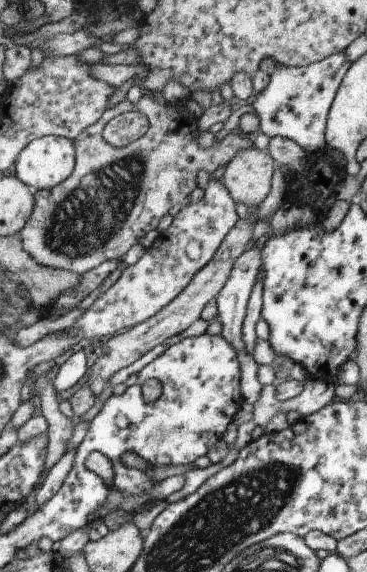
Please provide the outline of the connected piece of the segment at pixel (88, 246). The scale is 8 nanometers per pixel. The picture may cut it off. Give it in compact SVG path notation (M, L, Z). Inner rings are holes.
M144 93L144 95L140 98L138 103L132 104L127 99L121 102L119 105L114 107L113 109L107 109L102 117L96 123L89 125L85 130L82 130L82 133L73 139L73 144L75 147L75 166L70 174L68 179L62 181L58 185L55 185L52 189L47 190L35 190L35 202L34 207L30 216L30 219L26 222L26 225L19 231L18 235L20 236L20 240L24 249L36 260L38 263L45 265L46 267L53 267L63 270L68 270L75 273L87 272L92 268L98 267L101 263L104 263L108 260L120 260L124 258L124 255L134 245L134 243L138 243L146 233L150 233L150 231L154 231L156 227L158 227L158 223L160 223L160 219L164 217L164 215L168 215L168 213L174 213L179 207L182 207L187 204L188 196L194 189L196 189L196 177L198 177L198 171L200 169L204 169L208 173L212 174L220 165L224 165L228 163L234 155L236 155L237 151L241 149L249 148L250 146L254 146L253 136L247 136L245 134L237 131L236 133L232 132L228 134L221 143L218 145L212 145L208 149L201 149L198 147L197 138L199 137L199 130L197 126L197 119L190 116L187 111L186 102L180 102L177 105L173 105L173 109L168 109L168 105L171 103L158 103L154 97L149 97L151 93ZM128 111L141 111L142 115L146 115L149 121L148 130L142 137L132 141L128 145L124 147L116 147L112 146L110 143L104 140L102 136L102 131L104 131L104 127L110 119L114 119L114 117L118 117L118 115L122 115L122 112L128 113Z

